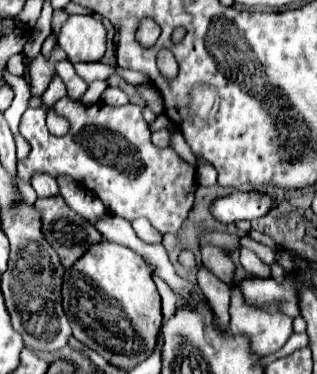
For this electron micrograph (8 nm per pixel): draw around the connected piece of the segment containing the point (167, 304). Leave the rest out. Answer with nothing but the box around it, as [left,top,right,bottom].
[154,276,178,322]

